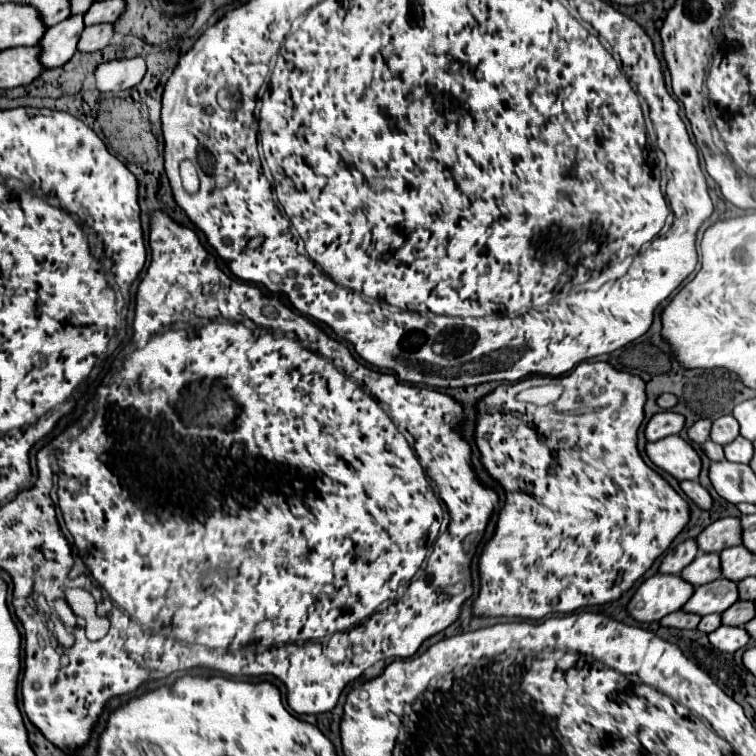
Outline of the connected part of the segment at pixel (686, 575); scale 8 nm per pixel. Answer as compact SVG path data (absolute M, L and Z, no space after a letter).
M698 554L696 556L696 562L688 564L686 570L682 570L680 574L686 582L694 584L694 586L702 586L702 584L708 584L708 582L714 582L722 576L722 570L720 570L720 554Z

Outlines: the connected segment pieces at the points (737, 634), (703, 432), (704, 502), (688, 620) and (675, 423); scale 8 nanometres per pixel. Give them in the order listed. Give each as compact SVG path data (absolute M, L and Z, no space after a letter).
M720 626L710 634L712 646L716 646L722 652L736 652L752 642L752 636L744 628L734 626Z
M702 418L688 430L688 436L690 436L690 440L704 444L710 438L710 430L712 430L712 422L708 418Z
M684 480L684 482L680 482L680 488L686 492L686 496L690 498L690 500L694 500L700 508L704 508L704 510L708 510L710 506L712 506L712 496L708 494L708 490L700 484L700 482L696 482L696 480Z
M674 612L674 614L668 614L668 618L662 618L660 620L662 626L672 626L672 628L698 628L700 624L700 616L698 614L690 614L690 612Z
M658 412L646 426L646 438L648 442L656 442L660 438L672 436L672 434L680 434L680 430L684 428L686 418L682 414L676 412Z

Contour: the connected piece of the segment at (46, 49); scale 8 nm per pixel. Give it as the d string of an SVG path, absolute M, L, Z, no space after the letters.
M72 14L64 22L50 26L40 40L42 46L42 62L46 68L64 66L68 58L74 56L76 44L84 30L84 14Z

